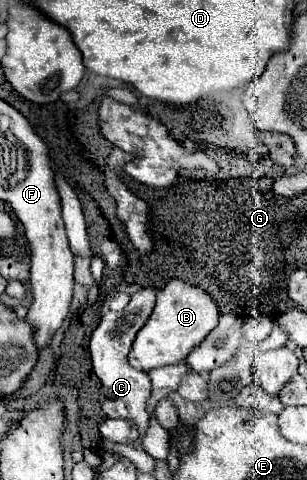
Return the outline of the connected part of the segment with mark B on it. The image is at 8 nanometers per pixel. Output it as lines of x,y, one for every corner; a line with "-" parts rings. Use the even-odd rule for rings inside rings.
169,280
165,288
157,290
157,304
147,318
145,326
137,332
137,338
129,352
129,362
133,368
149,372
159,366
179,364
187,358
191,348
199,346
205,336
217,326
219,312
215,302
197,286
183,280

